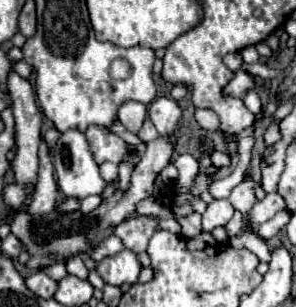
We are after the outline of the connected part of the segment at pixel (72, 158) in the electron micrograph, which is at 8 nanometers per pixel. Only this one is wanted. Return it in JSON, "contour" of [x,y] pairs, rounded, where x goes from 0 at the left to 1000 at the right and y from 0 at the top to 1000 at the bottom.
{"contour":[[[216,427],[182,485],[189,596],[216,635],[338,635],[358,590],[331,564],[304,466],[277,427]]]}

